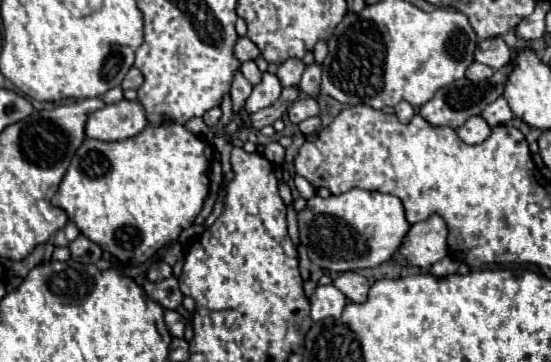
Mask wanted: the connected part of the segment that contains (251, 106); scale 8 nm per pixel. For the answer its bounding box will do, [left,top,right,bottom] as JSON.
[246,72,282,114]

